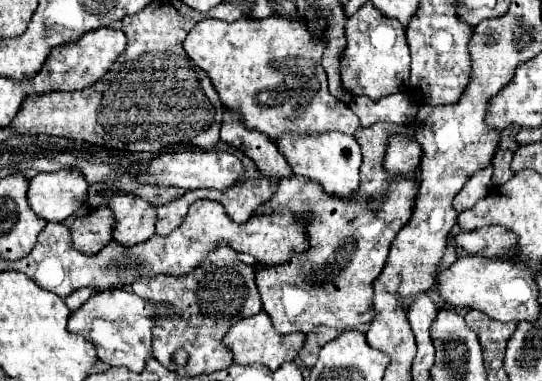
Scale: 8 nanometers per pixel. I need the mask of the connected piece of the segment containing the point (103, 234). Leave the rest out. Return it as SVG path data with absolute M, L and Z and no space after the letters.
M99 207L83 217L77 217L71 223L71 231L73 231L73 245L87 255L93 255L101 249L101 245L105 247L107 241L113 239L113 231L115 231L115 215L109 207Z

